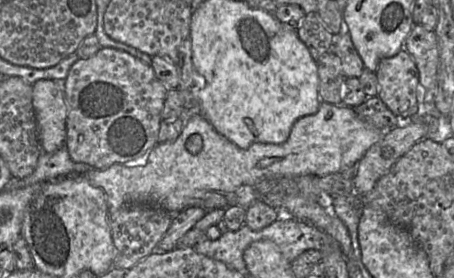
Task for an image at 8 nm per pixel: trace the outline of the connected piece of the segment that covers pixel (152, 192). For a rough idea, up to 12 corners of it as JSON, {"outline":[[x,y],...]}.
{"outline":[[321,102],[284,143],[241,149],[202,115],[144,165],[83,176],[110,215],[354,170],[386,130]]}

